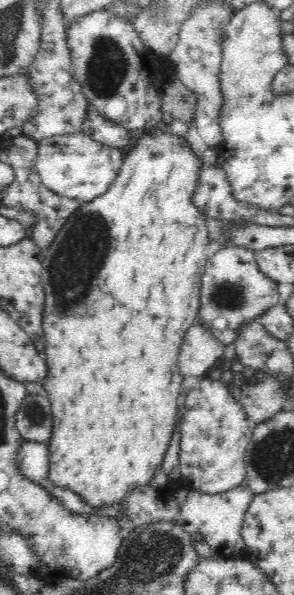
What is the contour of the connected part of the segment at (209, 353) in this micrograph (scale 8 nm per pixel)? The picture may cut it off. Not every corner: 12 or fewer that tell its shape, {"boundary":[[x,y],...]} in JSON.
{"boundary":[[197,321],[183,339],[181,373],[198,379],[222,362],[224,346]]}

